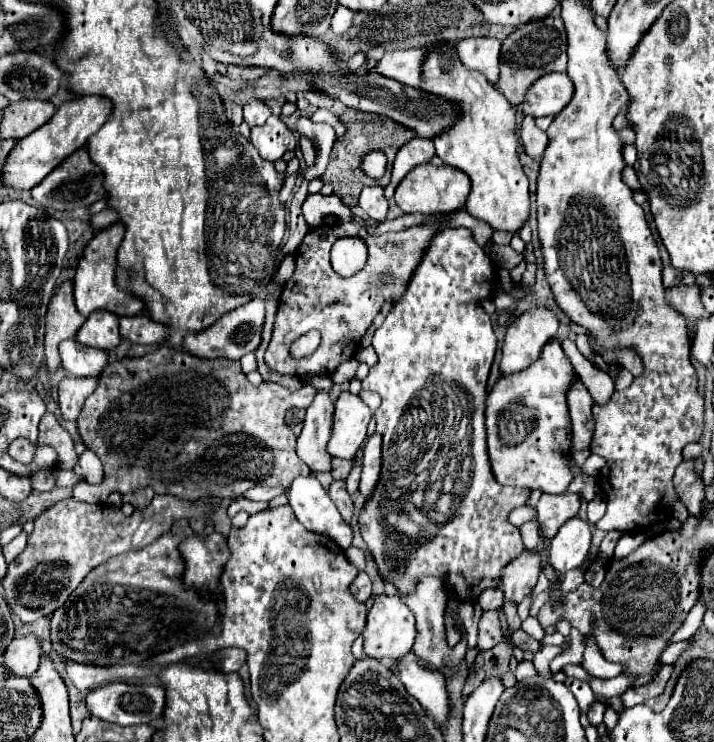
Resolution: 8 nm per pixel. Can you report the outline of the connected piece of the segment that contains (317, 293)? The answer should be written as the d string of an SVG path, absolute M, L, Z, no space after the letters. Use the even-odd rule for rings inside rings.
M347 222L325 224L311 230L297 250L295 272L281 292L273 338L265 352L265 362L269 364L269 368L279 374L305 378L309 374L331 374L341 362L351 360L355 356L359 340L381 310L383 302L393 302L405 292L409 276L413 274L425 246L433 238L433 234L437 234L437 230L437 226L427 224L403 232L369 234L365 228ZM341 236L359 236L365 240L369 250L367 266L351 278L341 278L337 272L333 272L329 262L329 250ZM313 328L321 332L319 348L309 358L289 358L289 346L293 344L293 340Z

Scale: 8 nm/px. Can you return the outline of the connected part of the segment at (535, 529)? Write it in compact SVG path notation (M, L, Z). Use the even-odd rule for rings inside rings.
M537 518L525 522L519 530L521 530L521 538L523 538L525 550L537 550L539 542L543 540L543 530L541 530L541 524L537 522Z

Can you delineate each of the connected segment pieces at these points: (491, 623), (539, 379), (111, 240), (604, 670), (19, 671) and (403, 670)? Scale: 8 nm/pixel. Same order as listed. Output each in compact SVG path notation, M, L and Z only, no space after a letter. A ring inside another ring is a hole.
M483 612L481 622L479 622L479 648L489 650L489 648L493 648L493 646L497 646L501 642L515 648L515 644L507 642L507 638L503 636L497 612Z
M549 340L541 352L541 358L531 364L527 370L511 374L507 378L499 378L493 386L491 394L487 396L487 450L491 460L493 476L503 486L517 486L529 490L541 490L549 494L563 494L573 480L573 472L565 466L563 450L571 448L571 434L569 434L569 412L565 402L565 392L575 380L573 366L569 358L563 354L559 342Z
M115 224L115 226L103 228L101 232L97 232L95 238L85 246L83 256L77 264L75 280L73 280L73 298L75 298L77 312L81 316L89 316L91 312L97 312L97 310L109 310L117 316L135 316L143 310L141 300L137 300L135 296L115 286L115 266L117 266L115 256L117 256L117 248L121 240L123 240L123 226Z
M587 638L587 648L584 651L581 666L587 674L591 674L593 678L601 678L601 680L615 678L619 676L619 670L621 670L619 664L611 664L605 658L601 658L601 652L597 650L597 644L593 642L593 638Z
M35 636L15 638L5 650L3 666L5 670L9 670L9 674L17 674L19 678L31 678L39 666L39 656L41 642Z
M413 652L393 660L391 666L397 666L397 670L393 672L399 676L407 692L427 712L431 712L437 722L449 722L451 700L449 700L449 692L445 690L445 678L441 674L433 674L425 668L419 668Z

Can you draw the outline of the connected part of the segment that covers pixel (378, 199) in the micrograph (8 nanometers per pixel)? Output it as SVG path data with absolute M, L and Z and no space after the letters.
M381 186L363 188L359 196L359 206L367 212L367 216L373 222L383 222L387 216L387 200L383 198L383 188Z

